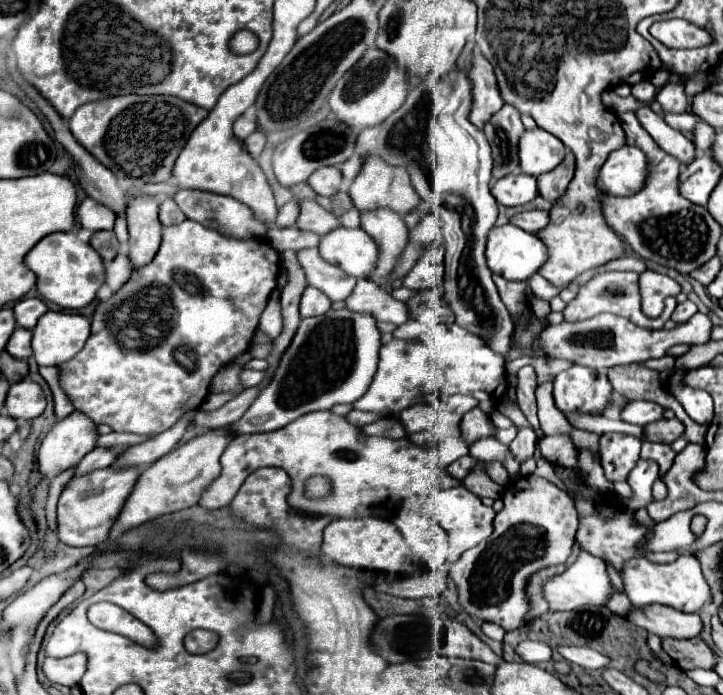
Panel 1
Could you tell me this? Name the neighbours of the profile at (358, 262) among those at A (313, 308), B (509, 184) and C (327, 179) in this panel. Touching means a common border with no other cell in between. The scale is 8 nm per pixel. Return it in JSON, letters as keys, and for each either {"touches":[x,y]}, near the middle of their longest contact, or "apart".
{"A":"apart","B":"apart","C":"apart"}

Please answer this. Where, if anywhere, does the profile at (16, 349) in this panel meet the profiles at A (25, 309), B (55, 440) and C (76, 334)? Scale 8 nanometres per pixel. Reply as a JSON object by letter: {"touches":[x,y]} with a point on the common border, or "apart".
{"A":{"touches":[23,327]},"B":"apart","C":{"touches":[30,343]}}

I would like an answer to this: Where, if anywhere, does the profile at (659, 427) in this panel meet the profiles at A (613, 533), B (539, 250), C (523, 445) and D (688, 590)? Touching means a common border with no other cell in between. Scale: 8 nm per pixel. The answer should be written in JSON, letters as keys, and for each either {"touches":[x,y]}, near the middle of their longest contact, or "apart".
{"A":"apart","B":"apart","C":"apart","D":"apart"}

